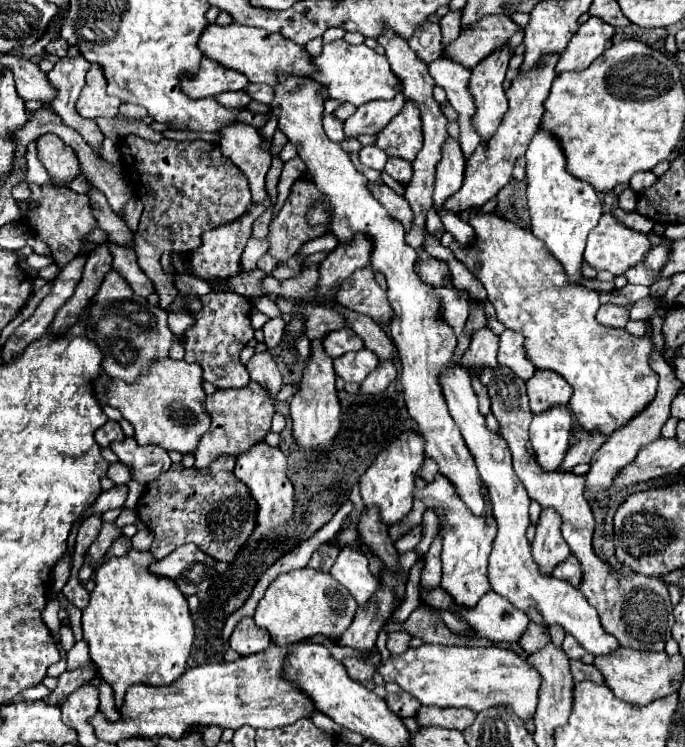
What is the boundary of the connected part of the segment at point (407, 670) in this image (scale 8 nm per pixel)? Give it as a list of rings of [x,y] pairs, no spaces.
[[[420,644],[418,648],[408,648],[404,654],[392,654],[388,660],[376,666],[376,672],[382,674],[384,682],[396,682],[402,690],[410,692],[414,698],[418,698],[426,706],[440,706],[440,708],[470,708],[474,712],[482,712],[492,706],[512,706],[516,716],[520,716],[524,722],[534,716],[536,702],[538,702],[538,688],[540,688],[540,676],[534,668],[528,666],[524,658],[510,650],[502,648],[474,648],[474,646],[442,646],[442,644]]]

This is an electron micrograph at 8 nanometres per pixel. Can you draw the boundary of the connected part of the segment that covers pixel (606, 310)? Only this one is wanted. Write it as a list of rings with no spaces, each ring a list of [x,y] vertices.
[[[604,304],[604,306],[600,306],[596,320],[598,320],[598,324],[608,326],[608,328],[624,328],[628,322],[628,310],[622,306]]]

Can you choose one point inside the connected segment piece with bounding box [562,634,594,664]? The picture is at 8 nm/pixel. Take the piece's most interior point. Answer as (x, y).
(573, 650)

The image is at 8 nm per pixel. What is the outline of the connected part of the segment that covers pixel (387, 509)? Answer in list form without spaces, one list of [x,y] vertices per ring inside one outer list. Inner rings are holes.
[[[404,432],[396,440],[392,440],[368,466],[368,470],[360,478],[360,492],[364,506],[378,506],[382,520],[392,526],[394,522],[402,520],[412,508],[412,490],[414,490],[414,476],[424,462],[424,438],[418,432]]]

